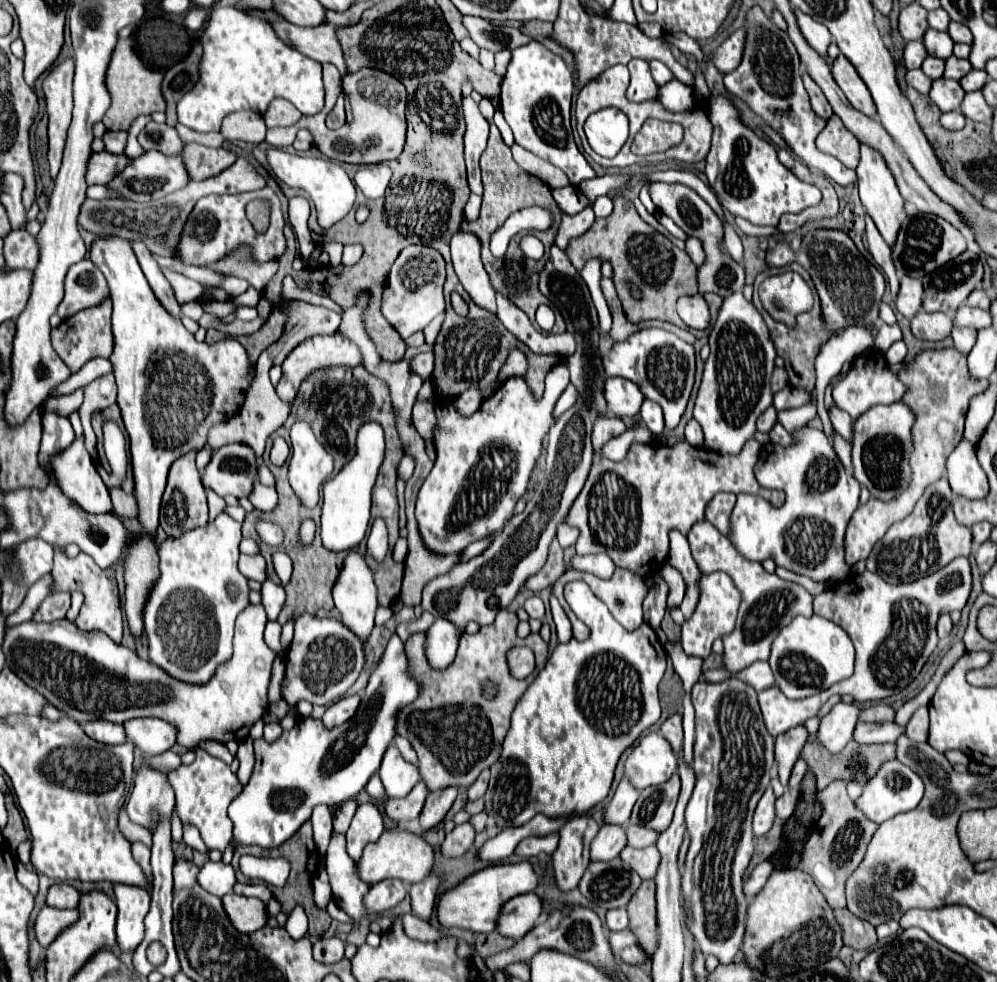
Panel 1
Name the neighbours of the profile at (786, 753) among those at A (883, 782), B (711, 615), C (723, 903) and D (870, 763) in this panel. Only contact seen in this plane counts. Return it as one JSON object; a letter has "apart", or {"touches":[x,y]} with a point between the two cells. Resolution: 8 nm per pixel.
{"A":"apart","B":"apart","C":{"touches":[773,752]},"D":{"touches":[803,746]}}

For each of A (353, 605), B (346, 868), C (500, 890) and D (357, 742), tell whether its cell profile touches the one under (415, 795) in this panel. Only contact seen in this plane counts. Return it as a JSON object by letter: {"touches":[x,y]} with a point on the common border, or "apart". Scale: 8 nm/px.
{"A":"apart","B":"apart","C":"apart","D":"apart"}

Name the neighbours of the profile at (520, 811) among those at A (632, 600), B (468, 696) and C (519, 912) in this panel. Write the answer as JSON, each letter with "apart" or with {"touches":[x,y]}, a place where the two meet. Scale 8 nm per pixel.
{"A":{"touches":[601,602]},"B":{"touches":[514,708]},"C":"apart"}

